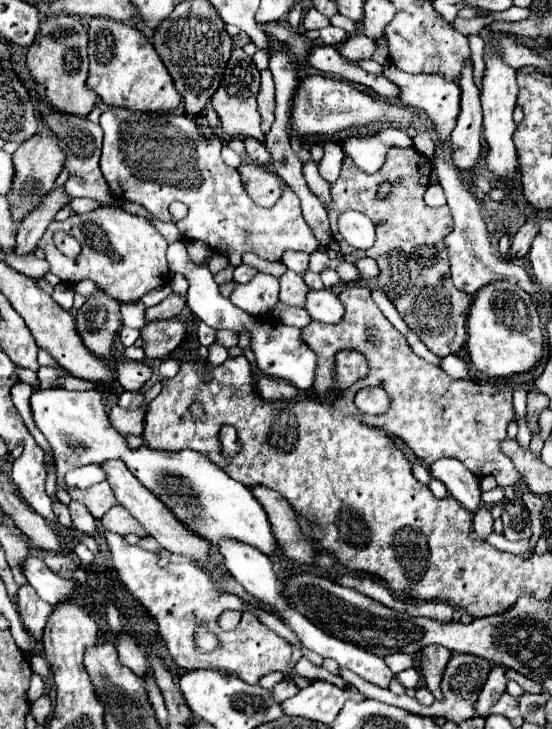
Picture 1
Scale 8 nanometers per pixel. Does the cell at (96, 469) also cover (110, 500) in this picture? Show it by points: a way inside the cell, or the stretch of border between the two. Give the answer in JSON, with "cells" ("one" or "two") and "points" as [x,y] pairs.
{"cells":"two","points":[[64,480],[66,487],[78,489],[90,488],[106,480]]}

